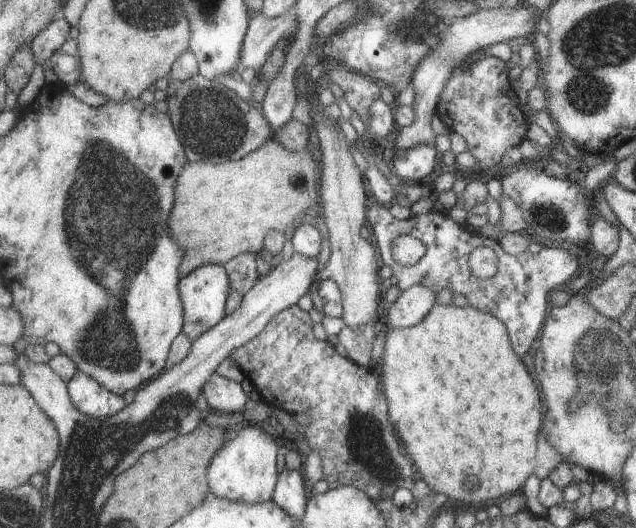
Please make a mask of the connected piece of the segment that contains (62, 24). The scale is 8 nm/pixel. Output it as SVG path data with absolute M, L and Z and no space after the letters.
M61 16L37 37L32 46L39 65L43 65L45 69L52 67L54 55L71 38L71 29L73 25Z

